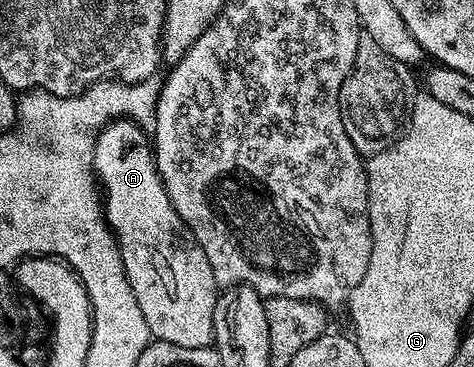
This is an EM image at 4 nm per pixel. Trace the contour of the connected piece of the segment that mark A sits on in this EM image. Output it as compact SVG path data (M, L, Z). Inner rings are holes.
M119 119L110 122L94 140L94 171L100 182L101 192L104 194L104 212L106 222L114 230L114 236L118 238L118 250L120 259L124 263L124 271L128 275L128 283L132 283L132 295L136 295L136 303L140 303L140 311L144 311L144 323L148 323L151 338L164 343L176 343L176 347L210 347L214 343L214 312L218 302L220 287L212 275L212 263L208 263L208 255L196 243L196 239L190 234L190 228L180 219L176 207L168 199L168 191L162 182L162 176L158 173L158 165L154 162L154 146L147 130L129 119Z

